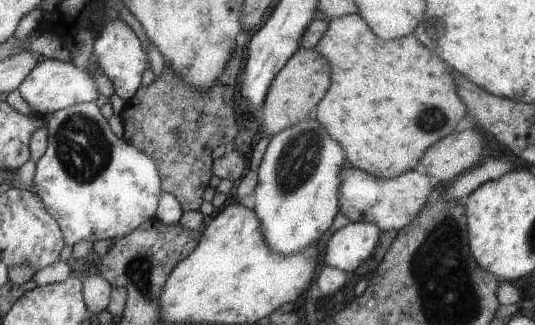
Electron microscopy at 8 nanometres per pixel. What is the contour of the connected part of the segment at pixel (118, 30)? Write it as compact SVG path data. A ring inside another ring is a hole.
M114 18L104 23L93 43L93 52L98 58L97 62L100 67L104 69L104 75L112 79L115 93L128 103L129 99L139 91L142 75L149 63L148 54L142 49L136 33L124 20Z

